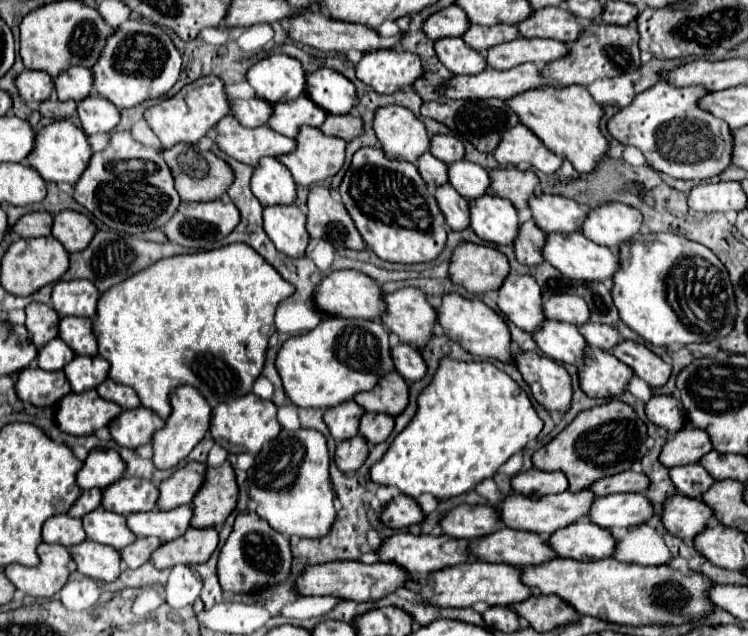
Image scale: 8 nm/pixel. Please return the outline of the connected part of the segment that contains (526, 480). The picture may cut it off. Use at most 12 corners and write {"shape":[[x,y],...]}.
{"shape":[[520,472],[512,478],[518,494],[560,494],[568,490],[562,472]]}

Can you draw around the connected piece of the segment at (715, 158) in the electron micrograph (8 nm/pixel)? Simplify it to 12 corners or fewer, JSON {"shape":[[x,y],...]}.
{"shape":[[658,82],[608,120],[620,144],[672,178],[730,166],[706,88]]}

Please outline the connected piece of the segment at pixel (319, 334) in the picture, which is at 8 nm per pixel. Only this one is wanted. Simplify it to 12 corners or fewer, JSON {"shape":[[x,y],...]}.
{"shape":[[328,316],[276,368],[296,406],[372,390],[394,360],[384,324]]}

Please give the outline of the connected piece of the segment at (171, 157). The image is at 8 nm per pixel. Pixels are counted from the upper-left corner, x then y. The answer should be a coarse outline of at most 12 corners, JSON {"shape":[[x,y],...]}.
{"shape":[[198,144],[164,150],[184,202],[222,200],[232,168]]}

